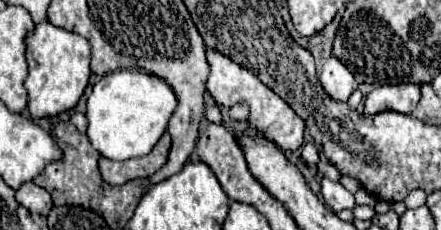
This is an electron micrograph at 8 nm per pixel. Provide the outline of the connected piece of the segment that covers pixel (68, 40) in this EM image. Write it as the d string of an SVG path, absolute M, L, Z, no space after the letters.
M50 22L38 24L26 40L28 58L28 112L32 118L50 118L72 110L82 98L90 80L90 42L80 34L56 28Z

